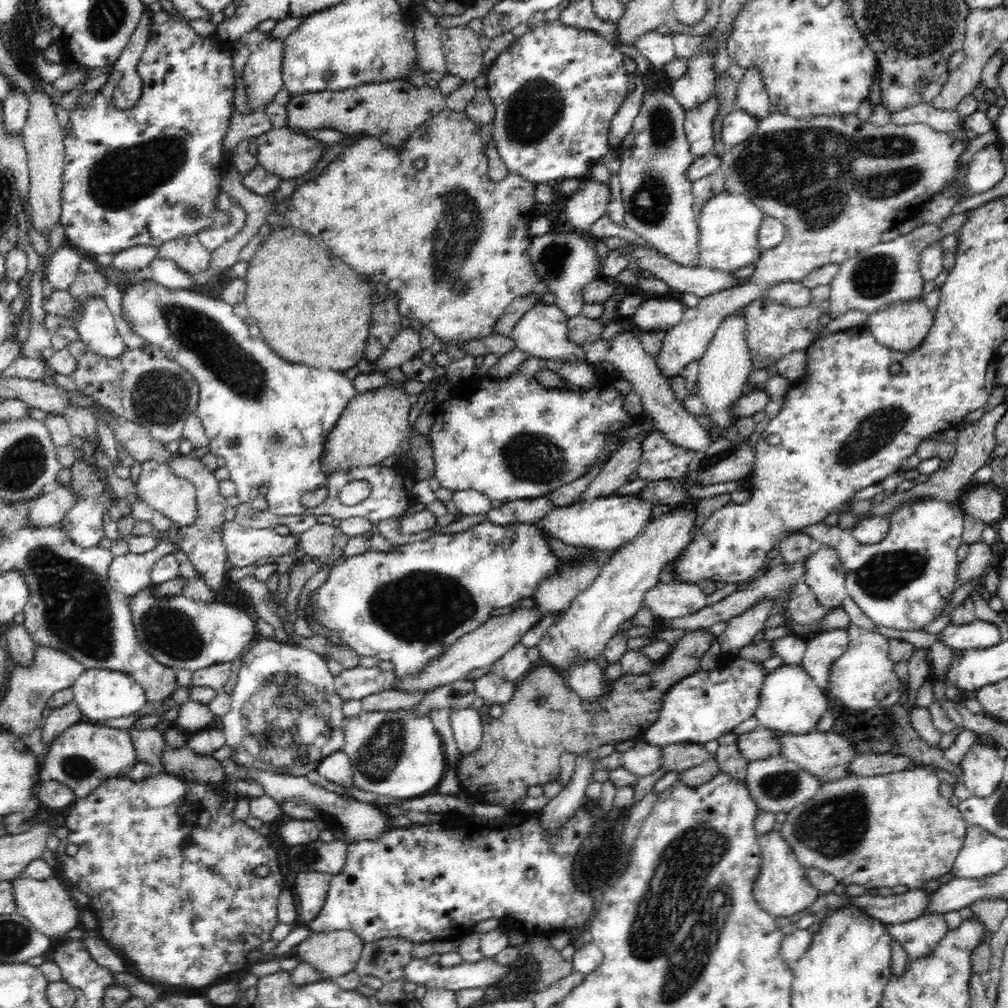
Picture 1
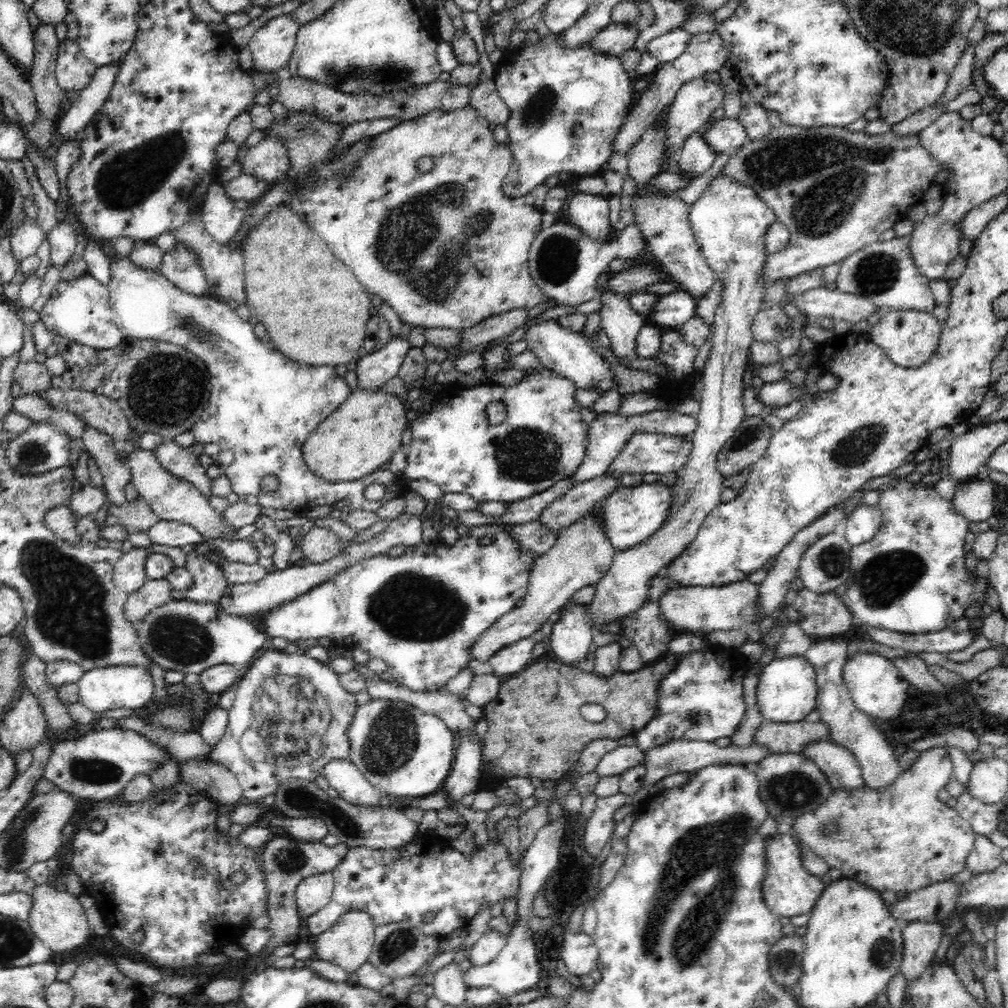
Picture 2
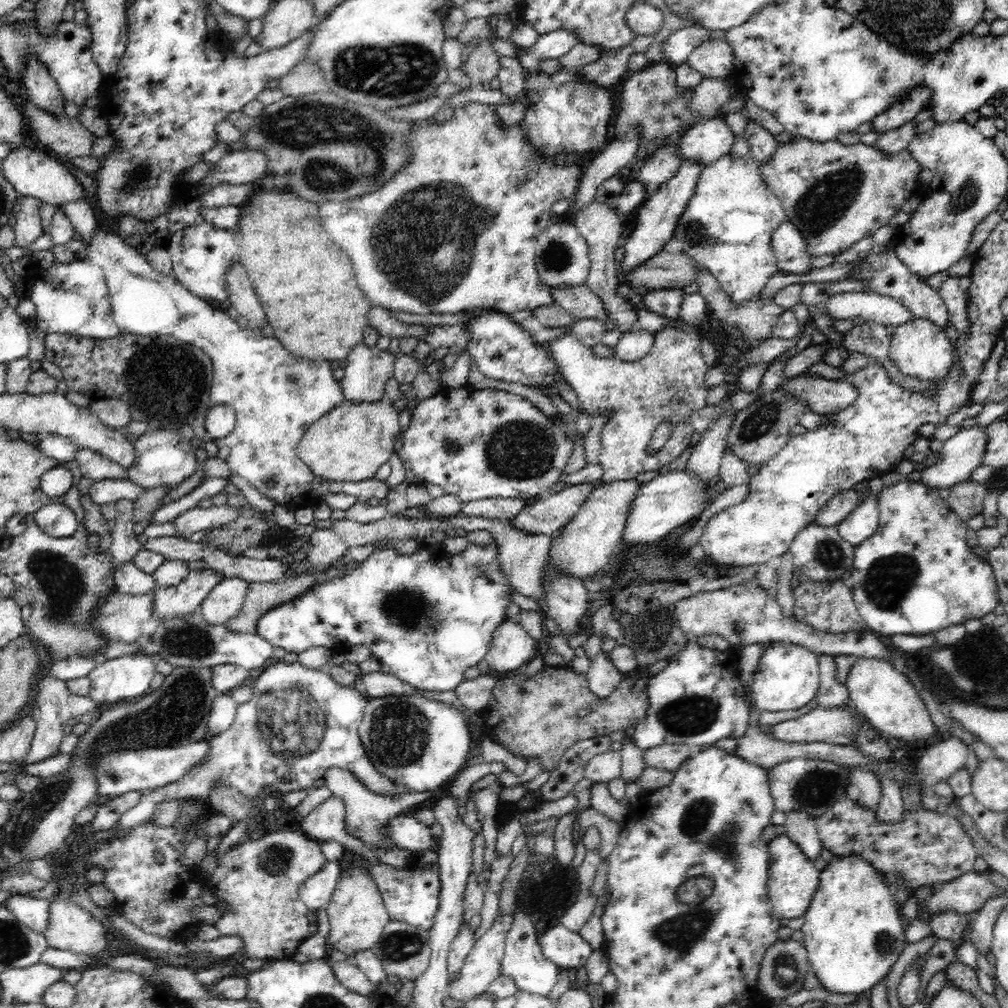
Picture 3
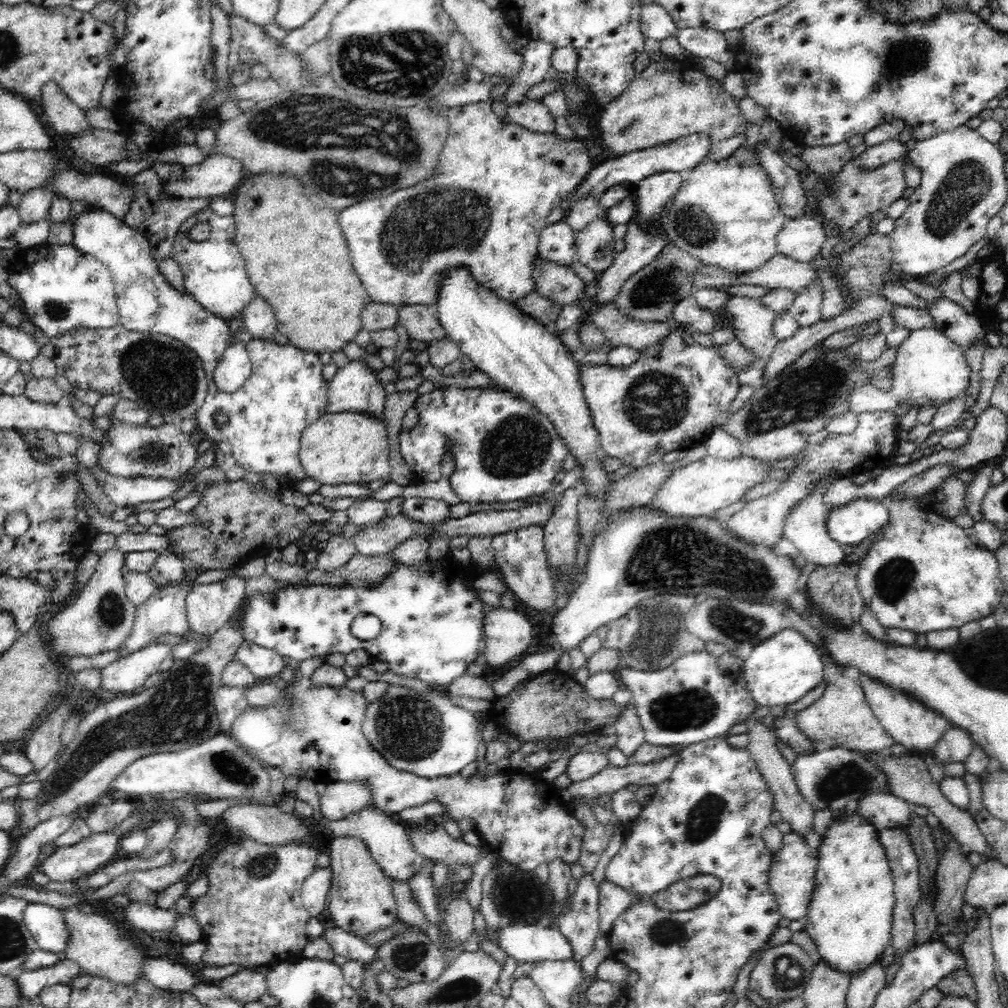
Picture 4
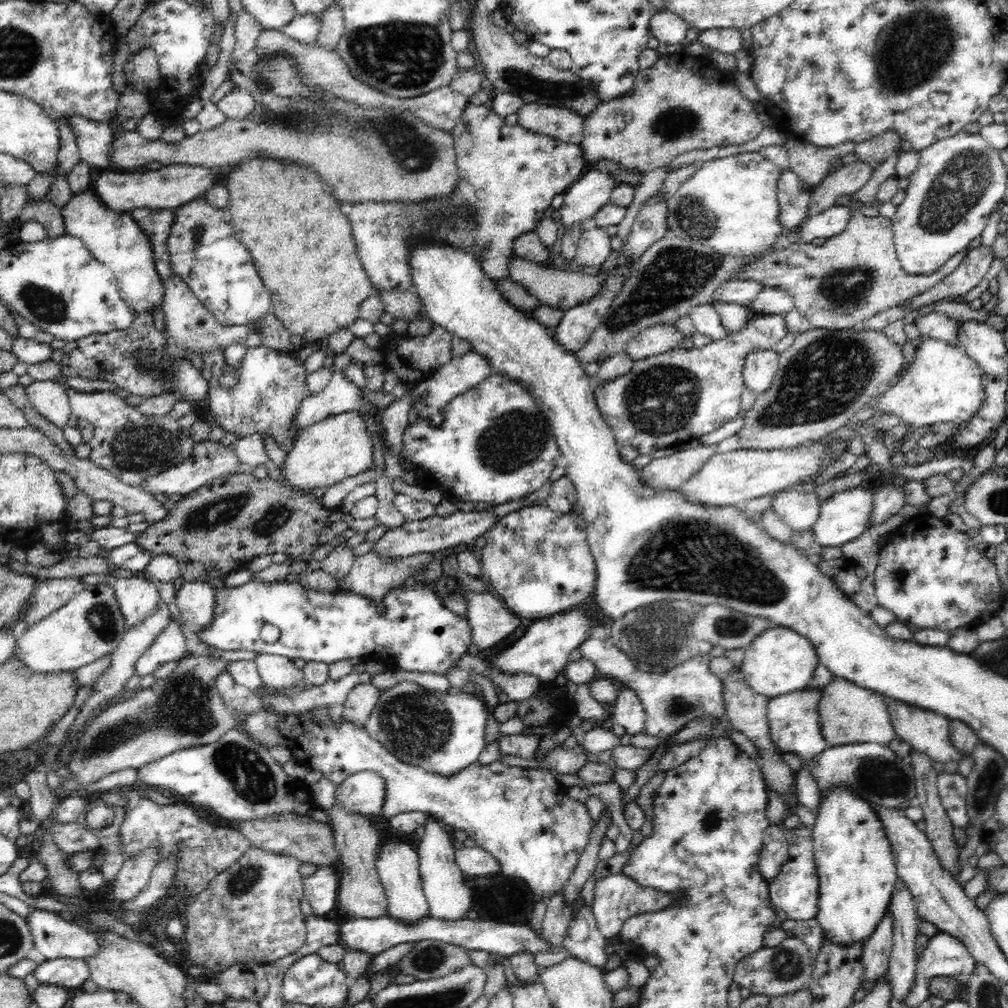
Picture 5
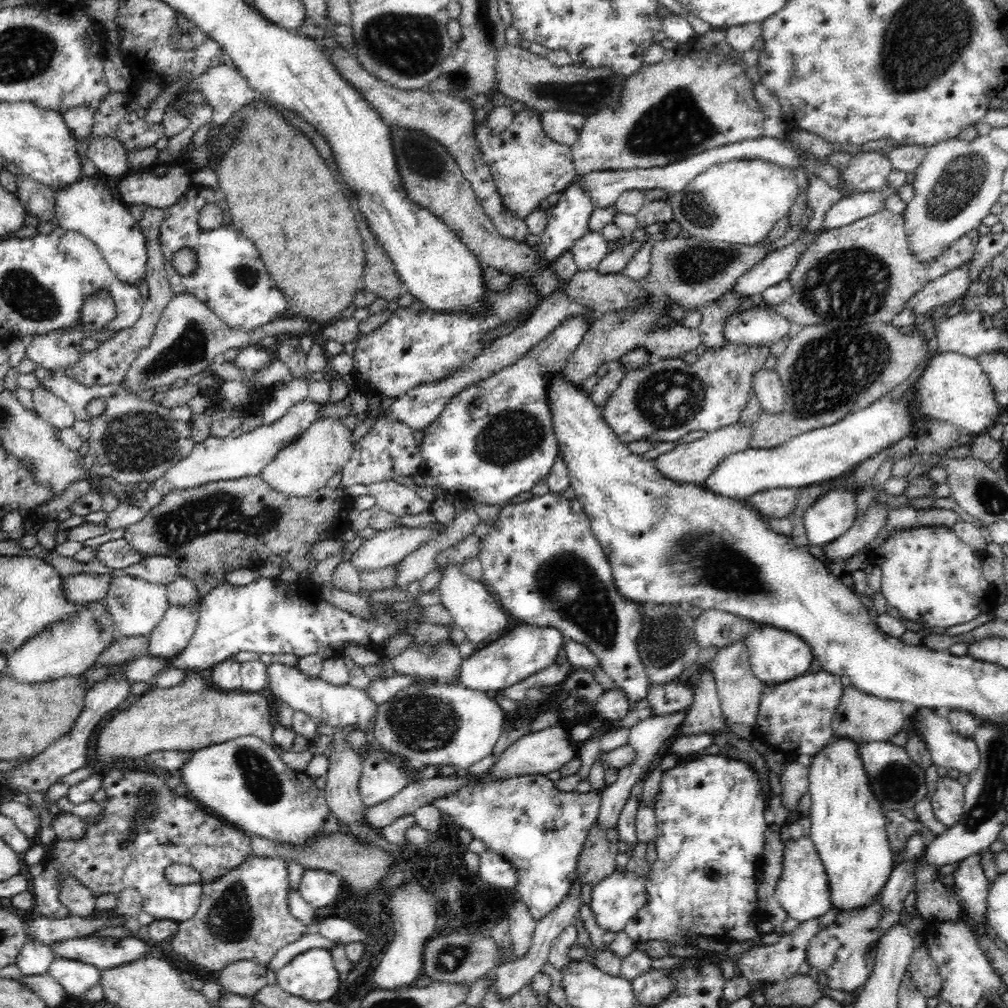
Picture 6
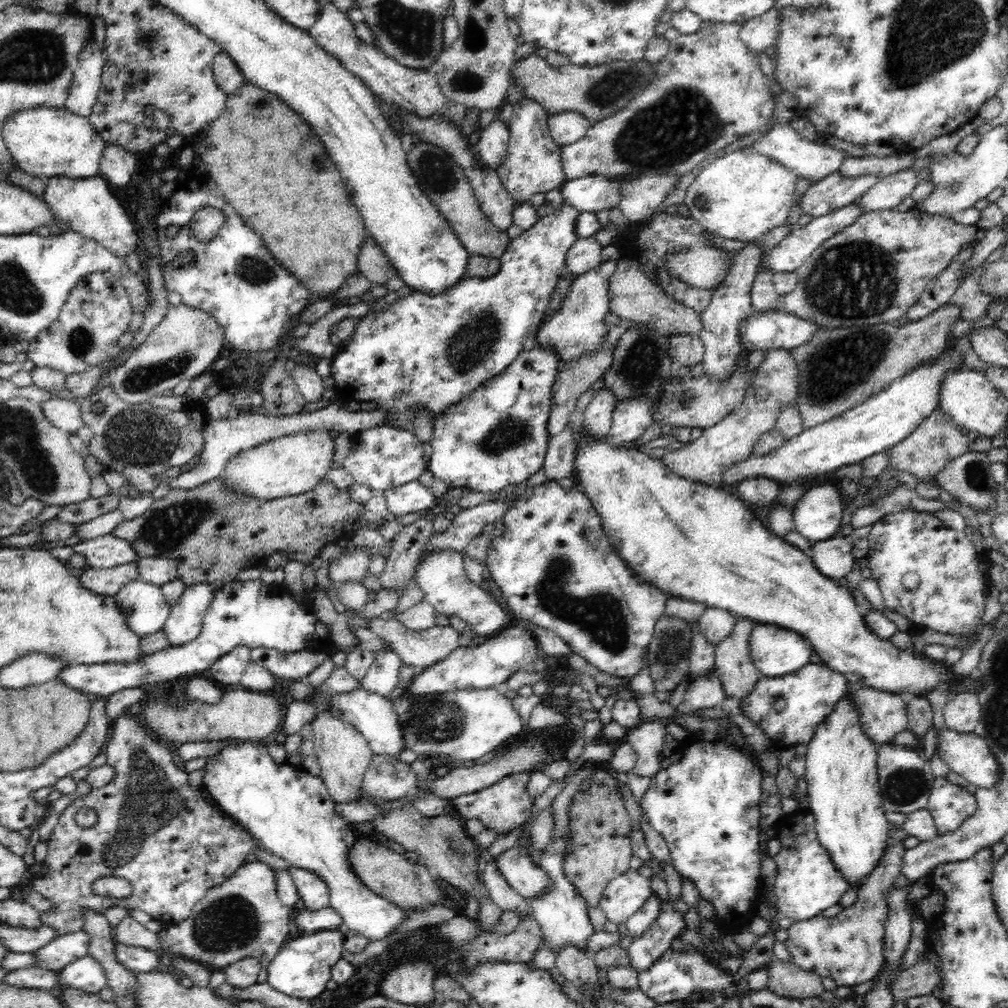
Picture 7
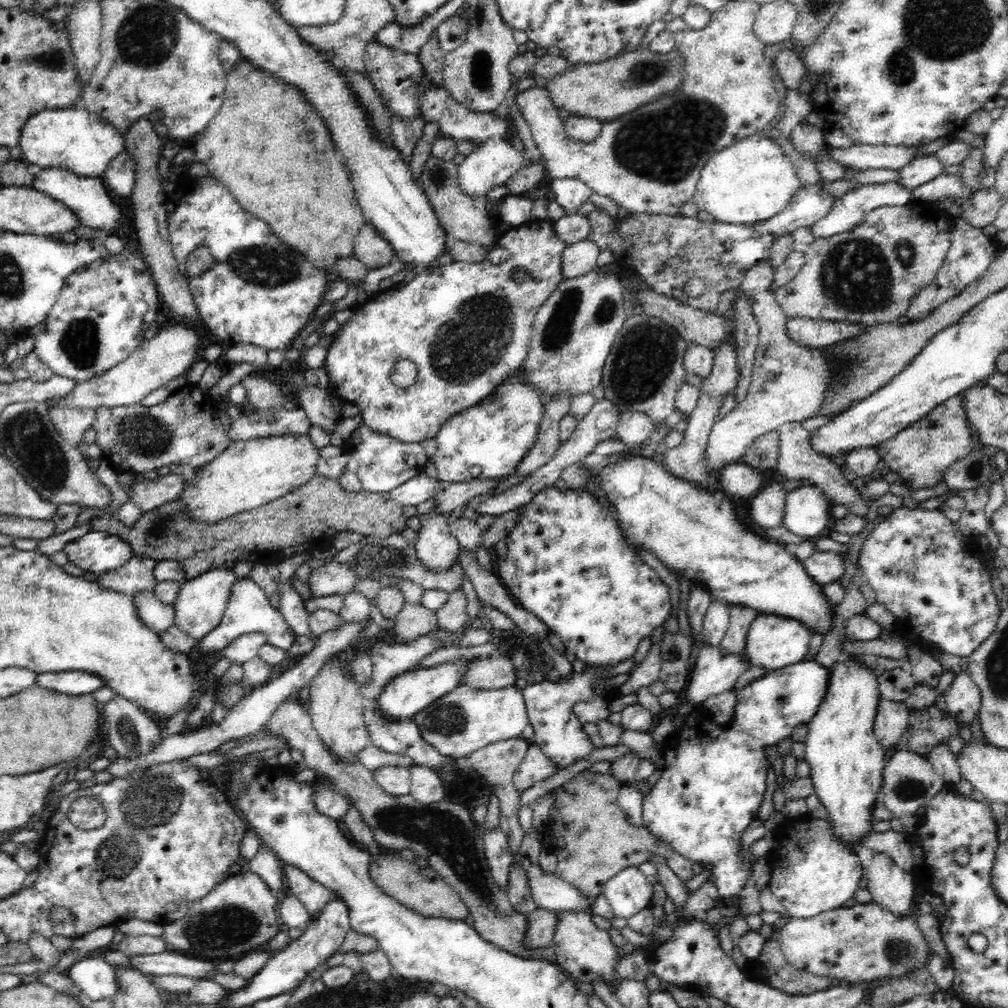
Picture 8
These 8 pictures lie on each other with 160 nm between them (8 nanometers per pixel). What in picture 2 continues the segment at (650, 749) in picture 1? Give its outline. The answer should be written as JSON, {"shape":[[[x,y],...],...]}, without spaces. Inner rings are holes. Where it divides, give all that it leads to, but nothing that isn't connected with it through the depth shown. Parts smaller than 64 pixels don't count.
{"shape":[[[636,745],[616,746],[609,753],[604,753],[594,771],[600,779],[608,776],[619,776],[622,772],[634,768],[638,763],[645,764],[645,751]]]}

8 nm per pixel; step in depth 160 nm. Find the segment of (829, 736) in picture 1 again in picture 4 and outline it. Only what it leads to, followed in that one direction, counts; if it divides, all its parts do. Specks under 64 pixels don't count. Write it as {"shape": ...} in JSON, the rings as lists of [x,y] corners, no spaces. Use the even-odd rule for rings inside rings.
{"shape":[[[868,792],[852,805],[878,828],[909,828],[911,804],[888,792]]]}

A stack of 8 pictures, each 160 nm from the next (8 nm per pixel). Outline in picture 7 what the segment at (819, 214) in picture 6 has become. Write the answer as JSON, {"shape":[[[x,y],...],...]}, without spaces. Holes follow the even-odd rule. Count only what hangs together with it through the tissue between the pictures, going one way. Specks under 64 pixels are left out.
{"shape":[[[790,122],[775,126],[771,133],[766,133],[748,147],[763,156],[774,159],[775,162],[794,171],[798,177],[804,177],[810,180],[812,184],[822,182],[830,174],[837,172],[846,158],[849,158],[846,151],[838,150],[832,146],[819,146],[815,141],[808,142],[808,140],[800,138],[799,134],[793,130]],[[584,176],[568,180],[559,188],[564,202],[580,213],[594,213],[619,207],[624,183],[618,178]]]}

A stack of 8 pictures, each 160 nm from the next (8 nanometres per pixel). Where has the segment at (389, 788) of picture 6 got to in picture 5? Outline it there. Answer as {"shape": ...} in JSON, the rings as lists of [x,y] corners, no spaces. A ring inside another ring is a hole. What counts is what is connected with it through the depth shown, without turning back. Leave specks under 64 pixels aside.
{"shape":[[[373,771],[352,774],[336,787],[334,803],[342,803],[350,813],[380,814],[386,800],[386,781]]]}

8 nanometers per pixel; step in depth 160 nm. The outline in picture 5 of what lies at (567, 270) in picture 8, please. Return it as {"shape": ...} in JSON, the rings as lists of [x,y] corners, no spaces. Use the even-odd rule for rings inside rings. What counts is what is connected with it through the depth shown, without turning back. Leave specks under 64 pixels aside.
{"shape":[[[589,225],[580,236],[575,262],[579,266],[600,266],[613,253],[606,230]]]}

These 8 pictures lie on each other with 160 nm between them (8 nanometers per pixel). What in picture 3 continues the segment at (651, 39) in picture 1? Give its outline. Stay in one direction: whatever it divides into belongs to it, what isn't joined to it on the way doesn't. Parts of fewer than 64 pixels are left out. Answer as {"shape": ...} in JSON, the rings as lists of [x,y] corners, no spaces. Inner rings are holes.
{"shape":[[[698,25],[688,26],[675,30],[667,36],[667,40],[663,42],[661,53],[669,58],[669,62],[679,65],[687,60],[698,44],[702,44],[708,39],[710,39],[710,33],[707,28]]]}

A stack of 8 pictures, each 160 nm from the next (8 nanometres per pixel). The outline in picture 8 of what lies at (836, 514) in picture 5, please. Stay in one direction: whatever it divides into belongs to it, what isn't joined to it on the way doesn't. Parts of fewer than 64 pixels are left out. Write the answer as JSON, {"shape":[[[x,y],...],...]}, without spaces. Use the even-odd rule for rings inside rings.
{"shape":[[[812,484],[800,485],[786,493],[781,526],[804,539],[819,538],[829,532],[833,522],[829,515],[832,506],[818,487]]]}

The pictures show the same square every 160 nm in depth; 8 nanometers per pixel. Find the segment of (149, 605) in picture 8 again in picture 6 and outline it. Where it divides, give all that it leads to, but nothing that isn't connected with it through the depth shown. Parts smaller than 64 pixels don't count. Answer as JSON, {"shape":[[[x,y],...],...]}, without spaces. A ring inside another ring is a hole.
{"shape":[[[115,576],[101,603],[110,613],[118,637],[149,636],[170,606],[164,585],[152,584],[135,576]]]}

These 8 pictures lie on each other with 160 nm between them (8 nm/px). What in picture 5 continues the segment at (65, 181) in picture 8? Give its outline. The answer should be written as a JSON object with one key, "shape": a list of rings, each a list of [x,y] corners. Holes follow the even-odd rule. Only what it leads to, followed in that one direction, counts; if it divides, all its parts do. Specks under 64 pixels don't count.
{"shape":[[[92,188],[74,193],[70,202],[63,207],[62,219],[66,233],[80,238],[90,253],[102,264],[113,270],[119,287],[120,297],[135,314],[153,314],[153,310],[164,302],[165,285],[155,269],[153,248],[140,226],[130,213],[116,213],[101,203]]]}

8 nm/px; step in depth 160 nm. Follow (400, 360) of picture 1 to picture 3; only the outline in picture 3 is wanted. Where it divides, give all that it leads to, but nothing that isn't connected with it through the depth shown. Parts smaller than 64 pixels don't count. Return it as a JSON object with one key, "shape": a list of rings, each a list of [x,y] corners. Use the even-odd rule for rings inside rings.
{"shape":[[[364,341],[359,342],[345,358],[344,377],[339,381],[343,402],[376,402],[385,399],[384,388],[386,381],[393,376],[395,361],[389,349],[379,350]]]}

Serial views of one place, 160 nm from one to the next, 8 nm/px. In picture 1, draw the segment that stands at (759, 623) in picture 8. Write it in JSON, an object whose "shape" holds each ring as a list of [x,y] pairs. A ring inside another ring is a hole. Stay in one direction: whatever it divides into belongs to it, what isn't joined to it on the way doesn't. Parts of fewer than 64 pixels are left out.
{"shape":[[[783,665],[773,670],[764,680],[755,716],[760,727],[799,735],[814,731],[823,714],[830,709],[828,696],[814,683],[802,666]]]}

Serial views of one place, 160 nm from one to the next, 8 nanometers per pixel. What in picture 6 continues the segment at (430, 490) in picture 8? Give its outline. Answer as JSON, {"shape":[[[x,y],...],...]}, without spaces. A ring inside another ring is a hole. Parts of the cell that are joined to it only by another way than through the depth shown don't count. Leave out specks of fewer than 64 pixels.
{"shape":[[[382,481],[367,485],[347,486],[345,494],[355,498],[368,495],[376,499],[376,504],[396,516],[417,515],[430,510],[430,503],[422,499],[414,488],[396,481]]]}

